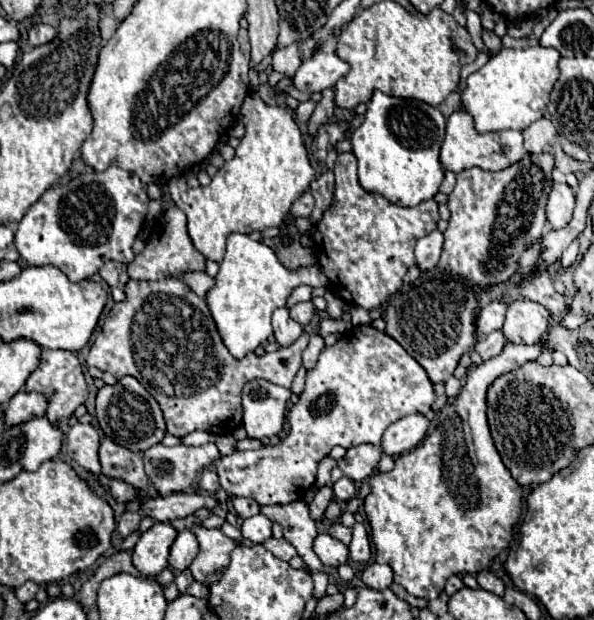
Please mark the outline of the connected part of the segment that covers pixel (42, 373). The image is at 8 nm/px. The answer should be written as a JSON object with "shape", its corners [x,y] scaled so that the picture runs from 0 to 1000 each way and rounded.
{"shape":[[[71,563],[67,573],[67,589],[64,595],[47,608],[44,615],[44,631],[64,631],[81,640],[81,660],[77,669],[91,685],[101,685],[108,673],[118,673],[131,653],[138,653],[148,640],[148,624],[138,605],[138,592],[121,566],[104,566],[104,563]]]}

